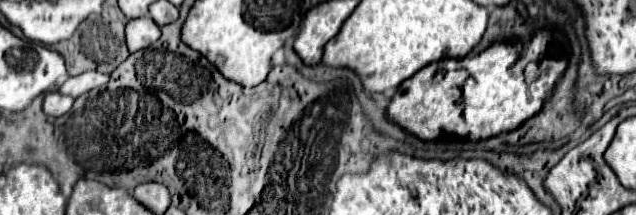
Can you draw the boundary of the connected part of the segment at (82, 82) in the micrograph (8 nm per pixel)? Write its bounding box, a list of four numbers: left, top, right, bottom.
[58,72,108,98]

